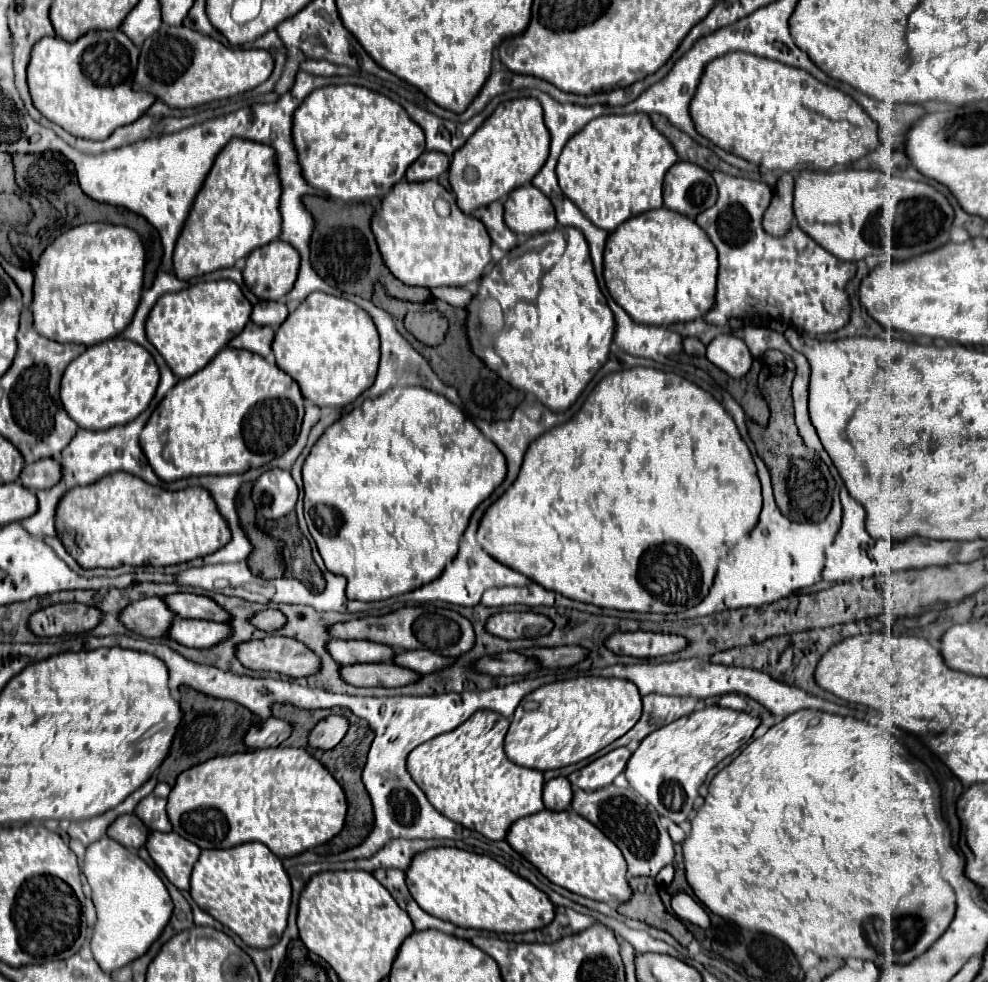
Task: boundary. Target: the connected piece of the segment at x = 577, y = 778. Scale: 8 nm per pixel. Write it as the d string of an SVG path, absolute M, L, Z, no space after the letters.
M618 747L618 749L598 757L590 765L582 767L580 771L574 771L568 779L574 789L592 791L602 789L604 785L610 785L614 781L614 777L624 771L630 755L632 753L628 747Z

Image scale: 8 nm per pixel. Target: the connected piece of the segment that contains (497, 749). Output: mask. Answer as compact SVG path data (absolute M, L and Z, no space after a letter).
M476 711L462 727L456 727L454 731L442 733L440 737L434 737L426 743L422 743L418 749L414 749L408 755L408 773L414 777L416 785L426 793L428 801L448 819L474 829L482 833L488 839L504 839L506 831L514 821L520 817L538 813L544 809L542 803L542 785L544 777L536 769L526 769L510 759L506 759L504 753L504 735L508 731L510 721L494 711Z

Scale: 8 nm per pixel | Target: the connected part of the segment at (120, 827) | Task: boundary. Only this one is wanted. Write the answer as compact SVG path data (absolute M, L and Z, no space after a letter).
M122 815L106 829L106 835L122 843L126 849L140 849L148 839L148 829L136 815Z

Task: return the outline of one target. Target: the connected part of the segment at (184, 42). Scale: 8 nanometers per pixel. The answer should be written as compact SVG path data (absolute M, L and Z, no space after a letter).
M166 27L146 39L140 47L136 75L132 79L134 91L148 91L162 99L168 107L196 107L214 99L232 97L264 83L272 73L274 61L268 51L258 49L230 49L212 37L204 37L188 27Z

